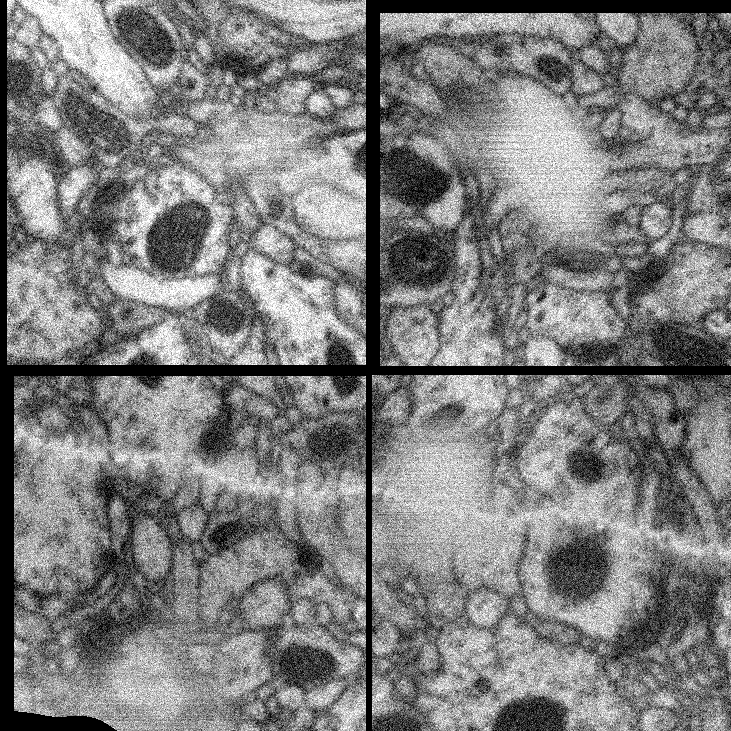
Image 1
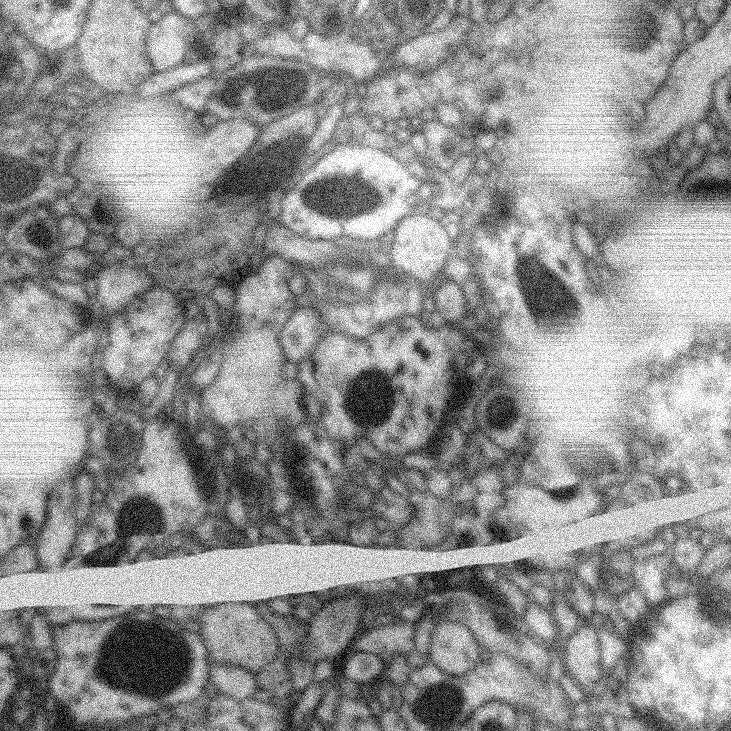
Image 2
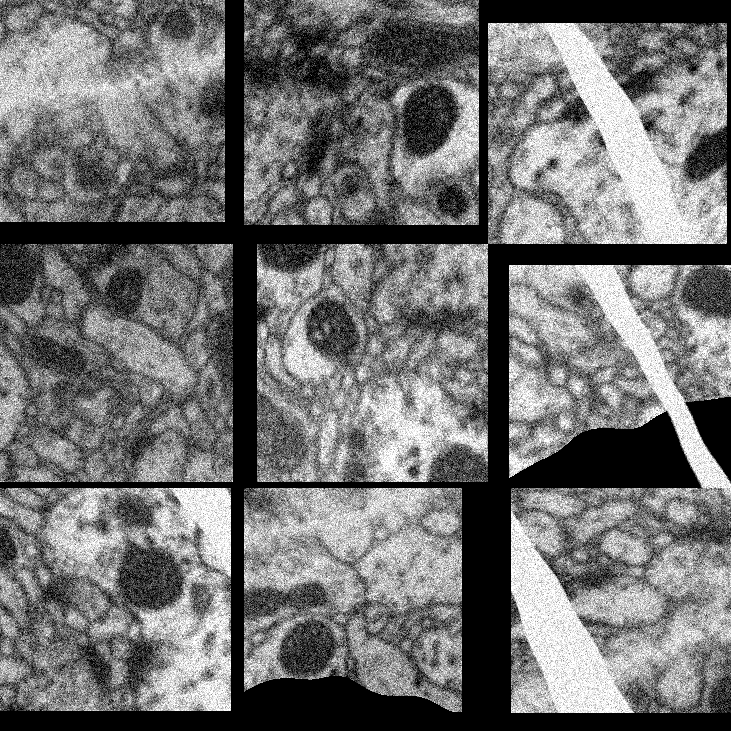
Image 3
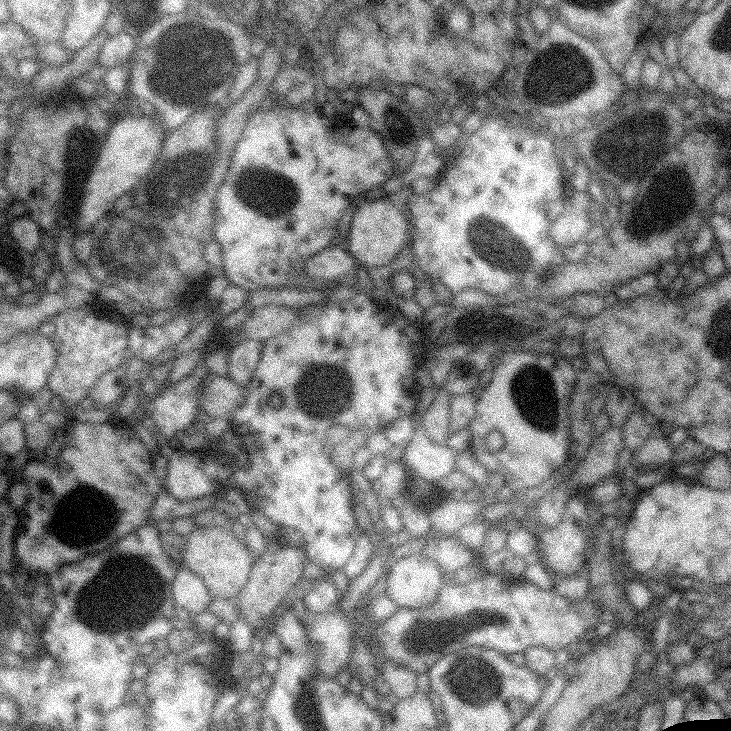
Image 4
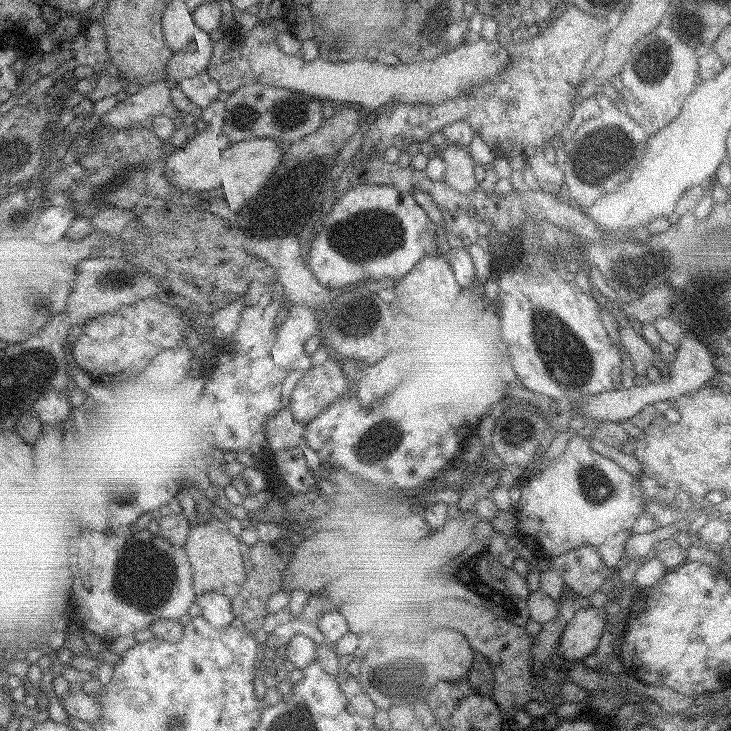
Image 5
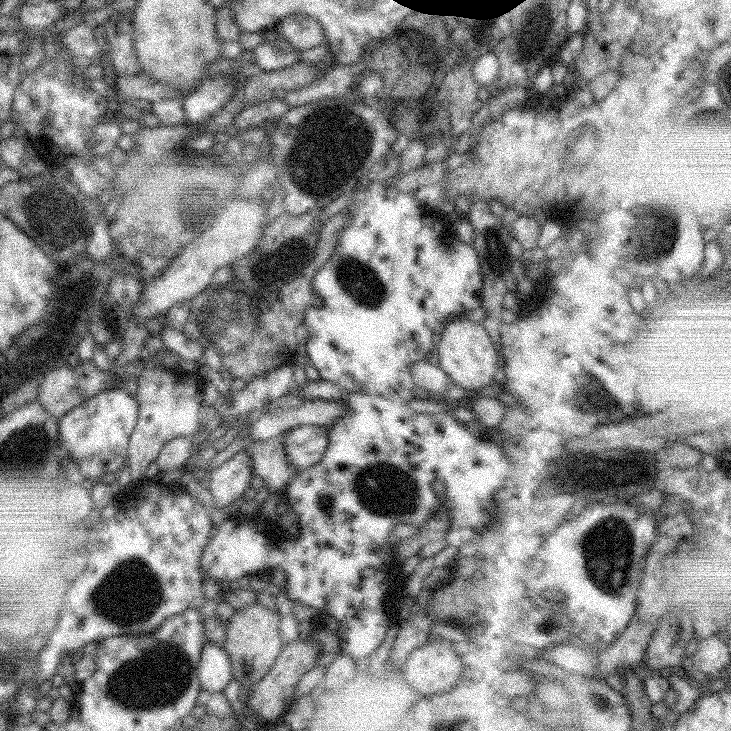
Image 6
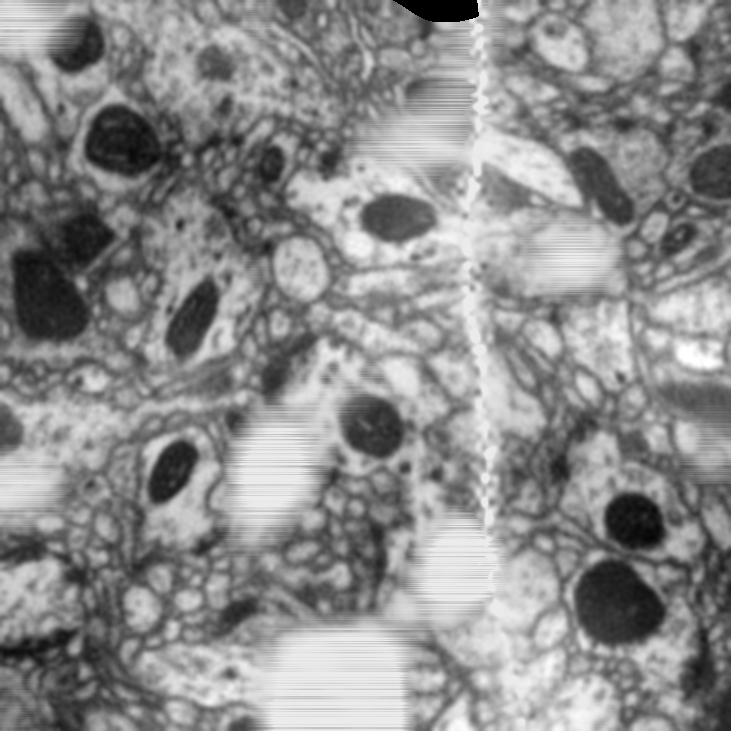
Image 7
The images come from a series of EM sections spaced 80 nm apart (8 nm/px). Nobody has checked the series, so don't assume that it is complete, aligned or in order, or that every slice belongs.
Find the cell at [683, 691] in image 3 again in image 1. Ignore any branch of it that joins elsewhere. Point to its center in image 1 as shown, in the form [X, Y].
[485, 608]

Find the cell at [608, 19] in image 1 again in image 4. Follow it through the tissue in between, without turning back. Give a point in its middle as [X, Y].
[89, 9]

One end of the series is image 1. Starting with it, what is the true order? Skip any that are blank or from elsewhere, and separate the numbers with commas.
1, 5, 2, 7, 4, 6, 3

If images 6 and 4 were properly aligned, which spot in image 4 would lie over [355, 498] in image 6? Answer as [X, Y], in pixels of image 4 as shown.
[289, 408]

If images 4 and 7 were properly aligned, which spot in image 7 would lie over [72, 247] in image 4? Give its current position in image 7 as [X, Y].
[612, 239]

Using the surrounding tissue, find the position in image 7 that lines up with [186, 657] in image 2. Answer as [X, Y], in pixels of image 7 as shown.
[575, 602]

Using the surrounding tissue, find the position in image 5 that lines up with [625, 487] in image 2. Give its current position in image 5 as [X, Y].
[653, 498]

